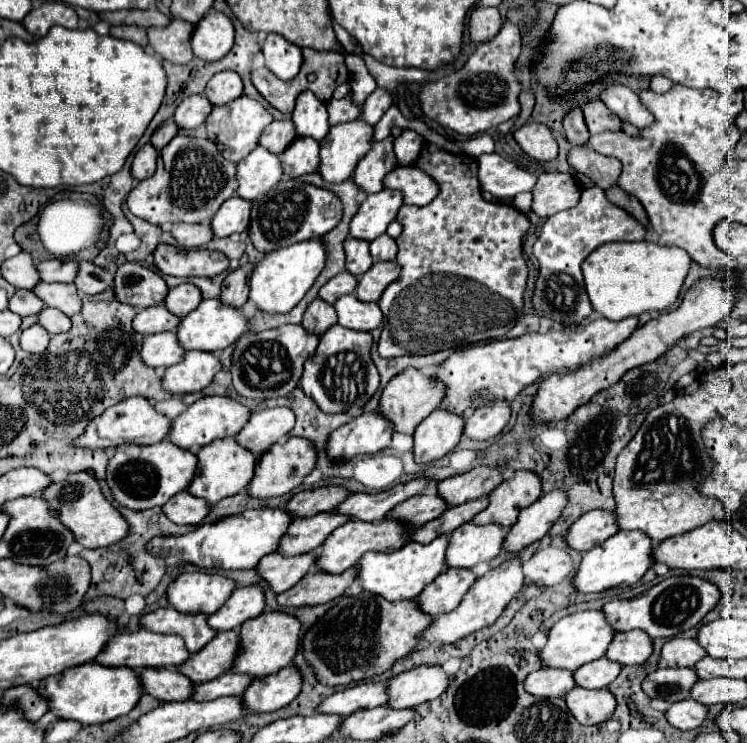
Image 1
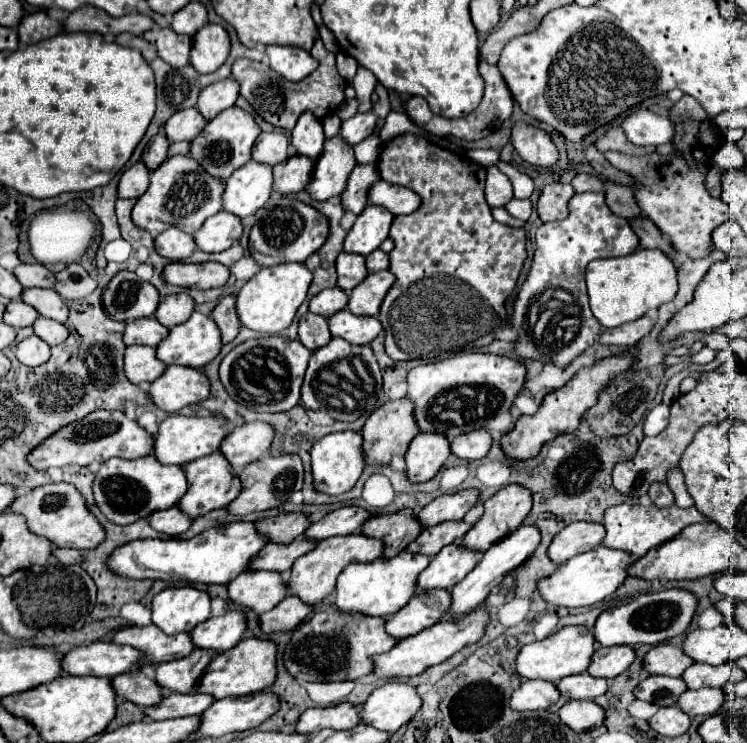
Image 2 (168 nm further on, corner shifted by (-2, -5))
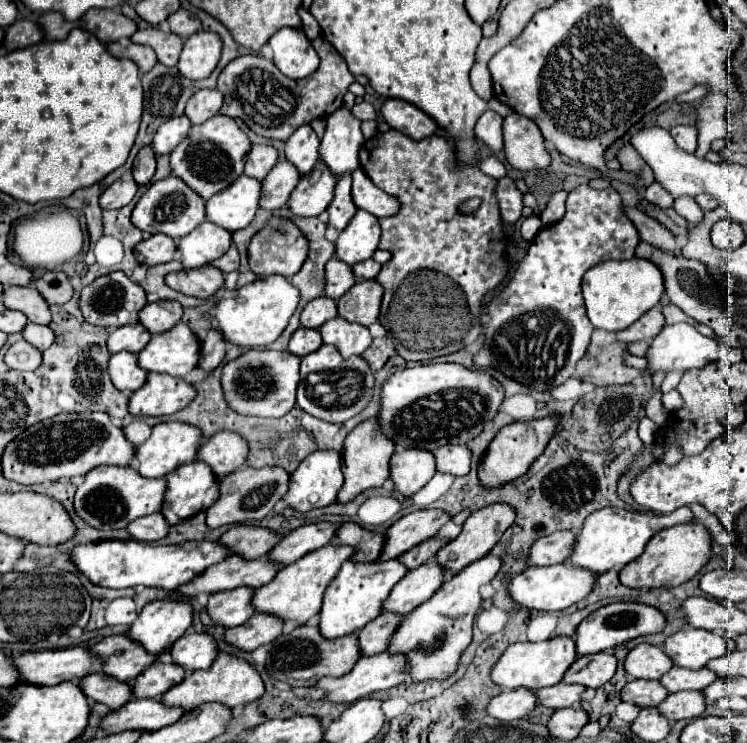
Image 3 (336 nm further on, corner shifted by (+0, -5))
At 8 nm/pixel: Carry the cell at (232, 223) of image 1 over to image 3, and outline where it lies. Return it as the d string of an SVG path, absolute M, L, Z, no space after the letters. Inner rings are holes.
M204 221L192 233L176 241L176 247L180 251L180 263L184 269L204 267L222 257L228 251L230 241L232 235L226 229Z

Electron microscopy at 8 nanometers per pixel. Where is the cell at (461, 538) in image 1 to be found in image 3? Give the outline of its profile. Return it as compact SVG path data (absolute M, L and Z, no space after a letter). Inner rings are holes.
M436 559L408 571L406 577L402 577L402 581L398 581L398 585L394 585L394 589L390 591L390 597L386 599L386 605L382 605L382 611L408 615L420 603L428 601L444 583L444 579L446 573L436 563Z

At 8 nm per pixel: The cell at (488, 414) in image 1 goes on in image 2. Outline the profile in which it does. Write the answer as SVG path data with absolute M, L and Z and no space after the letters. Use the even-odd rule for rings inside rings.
M474 429L470 433L464 433L452 441L452 453L466 461L476 461L488 455L492 447L492 435L488 429Z

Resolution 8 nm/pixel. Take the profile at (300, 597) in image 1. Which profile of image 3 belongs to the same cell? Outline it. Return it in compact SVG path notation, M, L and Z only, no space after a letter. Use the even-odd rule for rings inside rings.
M254 613L244 625L226 629L224 641L250 653L260 645L274 641L280 633L282 633L282 621L278 621L276 617L268 617L266 613Z

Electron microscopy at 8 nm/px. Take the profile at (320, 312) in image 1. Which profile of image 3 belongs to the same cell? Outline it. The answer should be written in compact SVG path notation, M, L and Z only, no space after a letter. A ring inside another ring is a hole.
M300 327L292 337L290 337L290 343L288 343L288 353L294 353L298 357L304 357L308 353L314 353L316 349L320 349L322 345L322 337L316 329L304 329Z

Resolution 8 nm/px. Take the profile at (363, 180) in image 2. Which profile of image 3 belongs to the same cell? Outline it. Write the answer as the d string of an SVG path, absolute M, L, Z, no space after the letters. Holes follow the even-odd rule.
M342 175L338 179L338 183L336 183L334 199L328 205L328 225L338 229L338 231L342 231L348 225L348 221L354 217L354 213L356 213L356 205L352 201L350 187L352 187L352 177Z

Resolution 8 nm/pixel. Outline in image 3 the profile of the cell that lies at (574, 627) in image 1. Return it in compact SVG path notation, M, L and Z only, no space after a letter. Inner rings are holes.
M552 637L542 643L514 643L510 645L490 671L490 679L502 689L526 687L538 691L540 687L556 685L562 681L566 669L576 661L574 641L570 637Z

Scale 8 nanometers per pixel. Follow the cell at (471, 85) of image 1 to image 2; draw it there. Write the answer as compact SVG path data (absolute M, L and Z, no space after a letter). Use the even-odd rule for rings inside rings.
M480 61L480 63L478 63L478 69L480 69L480 75L484 77L484 83L486 83L486 87L484 87L484 97L482 97L478 109L472 111L468 117L462 117L462 119L446 119L446 117L434 115L434 113L430 111L430 105L424 101L424 97L412 97L410 101L404 103L404 109L406 109L406 113L410 115L410 119L412 119L418 127L426 129L428 133L432 133L432 135L436 135L436 137L456 137L458 141L476 141L476 139L482 139L482 137L498 131L498 129L502 127L502 123L512 117L514 97L512 97L510 89L506 87L504 79L500 77L500 71L498 71L496 65L488 65L486 61Z

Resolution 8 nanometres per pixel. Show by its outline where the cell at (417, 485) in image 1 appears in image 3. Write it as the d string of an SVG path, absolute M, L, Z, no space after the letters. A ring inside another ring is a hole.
M310 523L294 529L290 535L282 537L282 541L268 553L268 561L286 567L306 553L324 547L336 535L336 525L330 523Z

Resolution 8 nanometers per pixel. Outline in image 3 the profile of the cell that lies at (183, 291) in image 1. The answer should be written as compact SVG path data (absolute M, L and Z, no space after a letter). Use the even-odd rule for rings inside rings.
M156 301L156 303L148 303L140 311L140 315L138 315L138 321L152 335L170 331L180 319L182 319L182 305L178 305L178 301Z

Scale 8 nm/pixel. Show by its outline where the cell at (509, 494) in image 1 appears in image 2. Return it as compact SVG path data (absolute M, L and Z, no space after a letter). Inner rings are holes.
M506 485L484 503L484 515L464 535L462 545L486 551L516 531L532 509L532 493L520 485Z

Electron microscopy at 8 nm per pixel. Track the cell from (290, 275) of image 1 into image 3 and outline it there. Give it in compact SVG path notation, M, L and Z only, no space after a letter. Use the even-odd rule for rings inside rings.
M270 275L240 287L234 299L222 299L210 309L208 315L212 319L212 327L222 331L228 343L238 345L242 349L266 347L274 343L280 337L280 333L286 329L288 319L296 311L298 297L300 297L298 289L286 277Z

